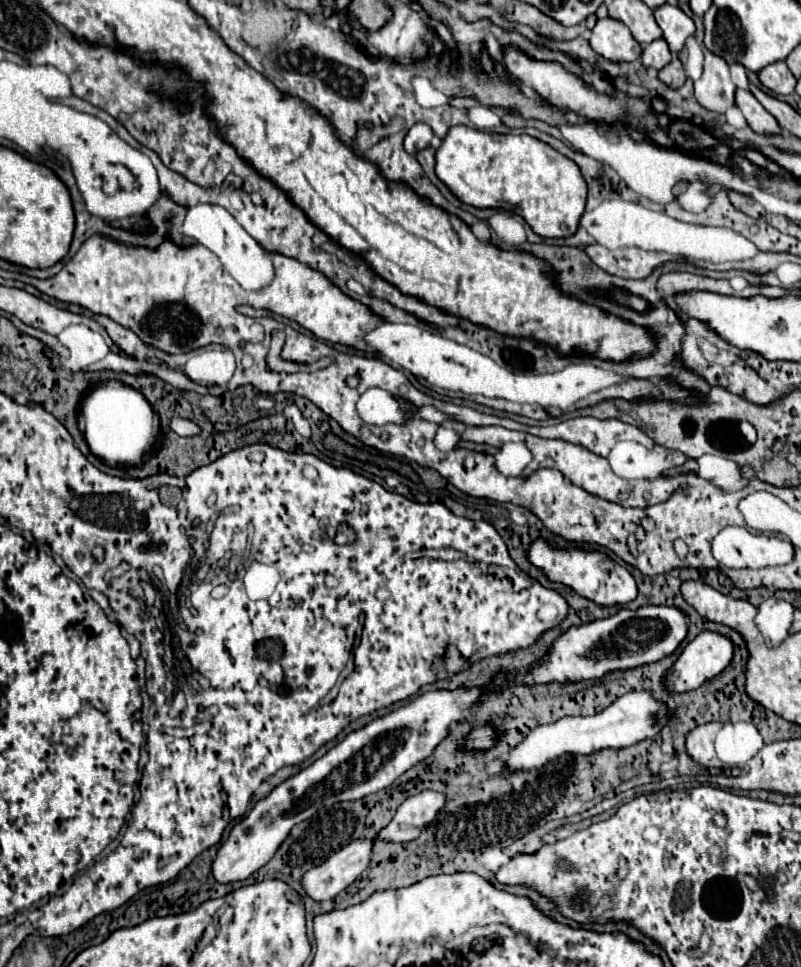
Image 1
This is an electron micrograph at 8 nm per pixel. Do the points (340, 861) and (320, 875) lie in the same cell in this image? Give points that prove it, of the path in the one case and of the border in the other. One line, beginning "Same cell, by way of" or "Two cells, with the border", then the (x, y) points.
Same cell, by way of (330, 868)

